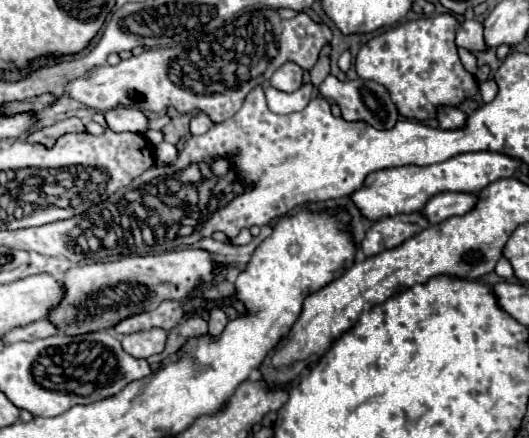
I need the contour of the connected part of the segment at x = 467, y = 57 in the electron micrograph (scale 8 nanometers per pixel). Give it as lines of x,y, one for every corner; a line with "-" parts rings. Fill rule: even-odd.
458,48
458,53
465,69
469,73
474,75
478,69
477,58
471,51
468,51
467,49
464,48

